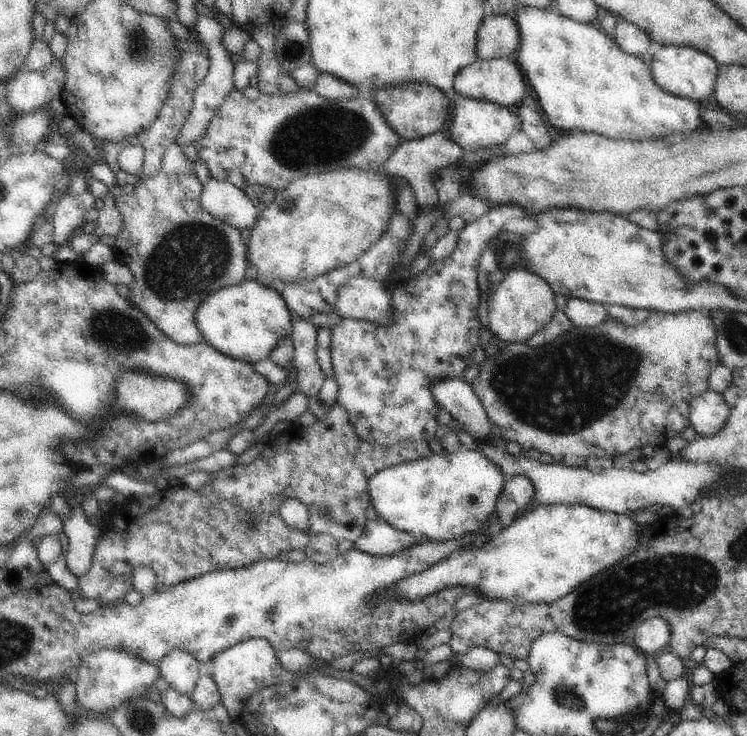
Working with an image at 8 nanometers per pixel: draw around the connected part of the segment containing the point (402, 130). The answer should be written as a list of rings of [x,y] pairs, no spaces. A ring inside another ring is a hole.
[[[406,83],[397,87],[380,89],[368,95],[381,108],[388,124],[402,140],[418,140],[445,130],[452,110],[452,100],[436,86],[426,83]]]

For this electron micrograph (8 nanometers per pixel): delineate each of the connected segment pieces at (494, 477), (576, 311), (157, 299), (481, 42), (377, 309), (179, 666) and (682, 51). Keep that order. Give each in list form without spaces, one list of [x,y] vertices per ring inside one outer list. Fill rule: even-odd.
[[[462,446],[458,453],[431,452],[428,458],[406,462],[376,473],[369,481],[366,492],[369,496],[369,513],[385,520],[396,530],[424,536],[432,542],[457,541],[473,533],[495,512],[495,502],[505,488],[505,480],[500,469],[490,463],[477,450]]]
[[[579,297],[568,298],[564,312],[568,315],[574,327],[595,327],[609,317],[605,304]]]
[[[176,144],[170,146],[164,155],[160,172],[158,172],[156,176],[138,183],[135,186],[133,194],[124,194],[115,199],[115,205],[117,206],[118,212],[121,212],[122,215],[123,227],[115,236],[115,244],[111,249],[116,257],[116,261],[120,261],[124,266],[127,266],[133,274],[133,281],[128,285],[130,296],[127,297],[127,302],[134,305],[136,308],[139,308],[162,332],[164,332],[166,336],[169,336],[174,340],[175,343],[190,345],[204,341],[194,320],[194,313],[196,312],[197,306],[209,294],[212,294],[221,288],[229,287],[230,285],[235,285],[240,281],[243,281],[249,260],[247,259],[247,245],[240,237],[240,231],[237,228],[231,227],[229,224],[210,216],[210,214],[201,207],[199,196],[203,189],[203,179],[192,175],[195,163],[186,160],[182,153],[182,148],[181,145]]]
[[[490,15],[478,29],[476,58],[502,59],[518,50],[520,35],[512,16]]]
[[[364,275],[347,280],[337,290],[335,312],[342,319],[362,319],[378,324],[391,323],[389,284]]]
[[[174,649],[159,664],[159,673],[171,688],[192,696],[199,679],[200,663],[189,652]]]
[[[682,46],[654,47],[651,51],[653,53],[650,64],[651,73],[662,90],[682,98],[689,98],[698,104],[715,92],[715,82],[720,66],[709,54]]]

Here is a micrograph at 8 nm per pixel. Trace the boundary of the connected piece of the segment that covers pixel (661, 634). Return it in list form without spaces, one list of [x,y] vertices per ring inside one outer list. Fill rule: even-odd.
[[[659,617],[647,619],[635,633],[631,641],[644,655],[653,659],[667,650],[671,640],[671,632],[668,624]]]

